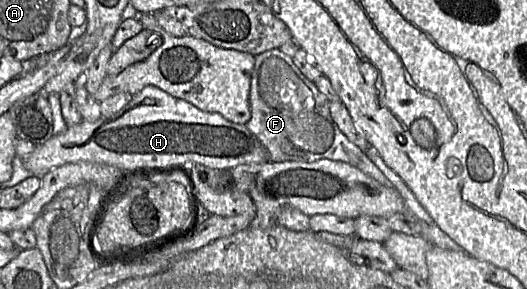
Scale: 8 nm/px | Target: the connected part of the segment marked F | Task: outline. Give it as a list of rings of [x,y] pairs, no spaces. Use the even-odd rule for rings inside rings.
[[[279,48],[255,56],[249,103],[251,117],[245,125],[267,150],[269,162],[314,162],[321,159],[344,162],[390,186],[374,162],[335,124],[330,113],[330,100]]]

